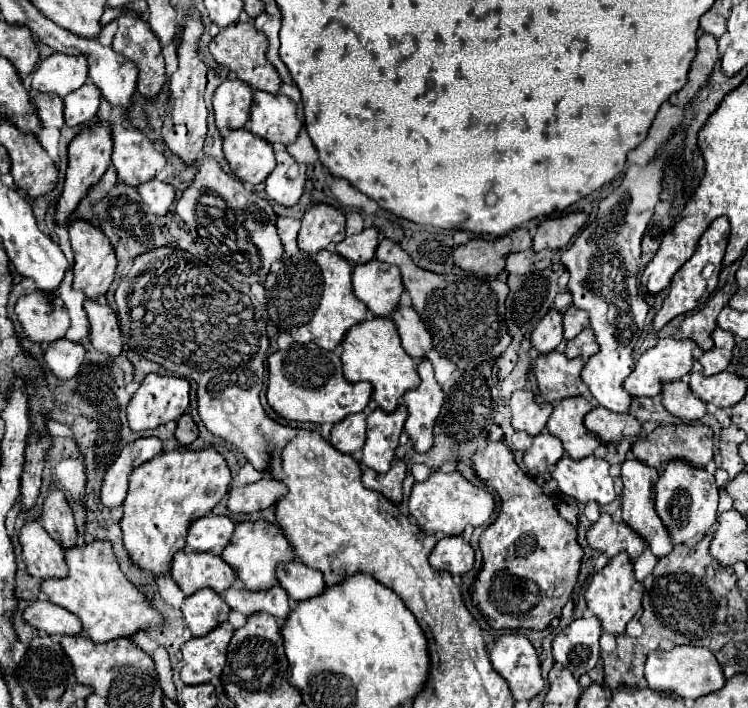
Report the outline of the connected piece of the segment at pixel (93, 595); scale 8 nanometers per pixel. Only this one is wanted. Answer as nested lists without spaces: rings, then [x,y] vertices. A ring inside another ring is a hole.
[[[93,541],[87,543],[85,547],[75,547],[65,551],[65,559],[69,565],[69,575],[65,579],[47,579],[41,583],[41,591],[45,591],[49,595],[49,599],[71,611],[73,615],[79,617],[85,635],[93,641],[93,643],[103,643],[103,641],[115,641],[121,637],[133,637],[139,631],[145,631],[151,625],[159,625],[163,623],[163,615],[145,599],[145,595],[125,577],[125,573],[119,569],[119,563],[115,559],[113,553],[113,545],[111,541]]]

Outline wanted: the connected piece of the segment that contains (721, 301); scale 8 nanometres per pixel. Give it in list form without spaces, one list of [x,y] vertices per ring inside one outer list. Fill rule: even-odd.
[[[717,291],[703,309],[699,309],[697,313],[683,319],[683,323],[679,327],[681,337],[695,341],[699,349],[709,351],[713,347],[711,333],[717,327],[717,315],[727,305],[729,299],[731,299],[731,295],[727,295],[723,291]]]

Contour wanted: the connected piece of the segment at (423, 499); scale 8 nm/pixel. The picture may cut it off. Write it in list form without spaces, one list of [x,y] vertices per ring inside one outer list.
[[[433,471],[423,483],[413,485],[413,493],[409,499],[409,513],[415,519],[415,523],[425,533],[441,533],[441,535],[461,535],[467,525],[479,527],[489,521],[493,515],[493,497],[489,491],[475,487],[471,481],[467,481],[459,471],[455,473],[443,473]]]

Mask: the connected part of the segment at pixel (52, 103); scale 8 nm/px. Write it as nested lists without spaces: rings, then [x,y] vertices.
[[[37,93],[31,97],[31,103],[37,109],[37,115],[41,119],[41,127],[61,129],[65,125],[65,121],[63,121],[63,99],[61,97],[47,97],[43,93]]]

